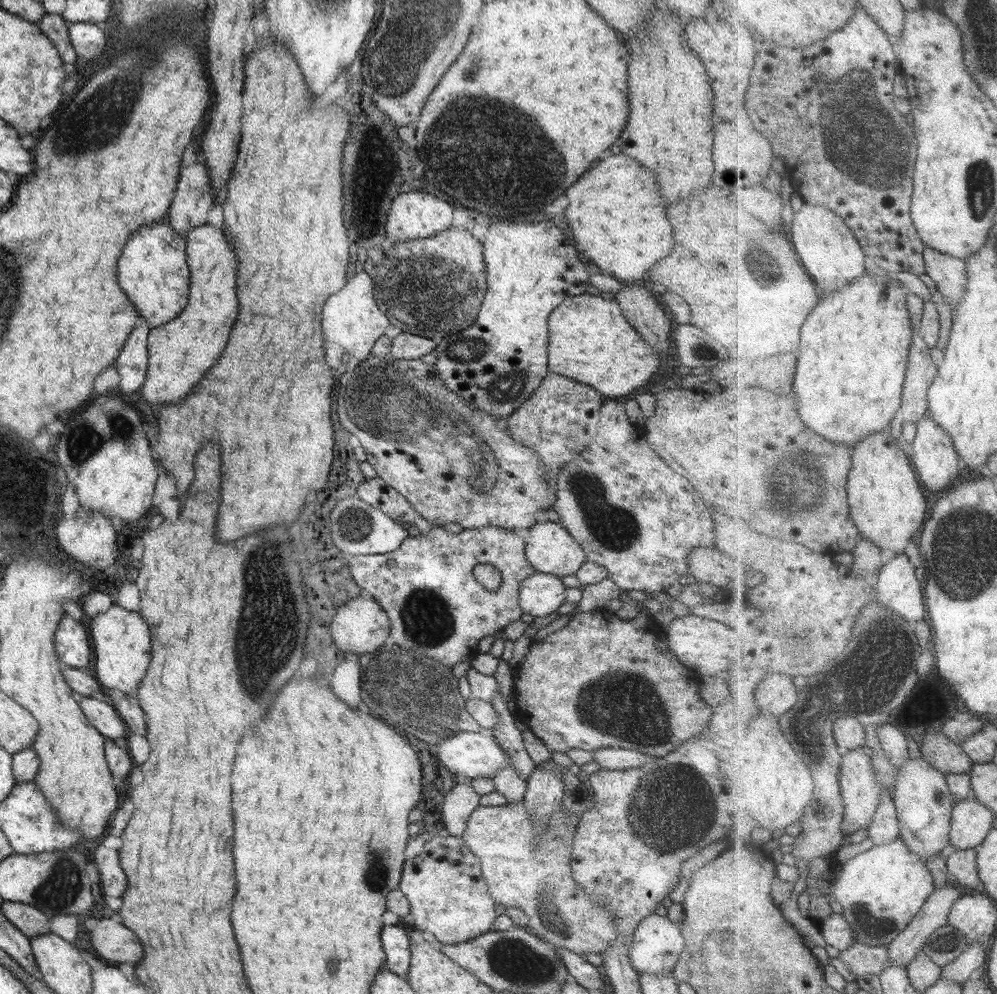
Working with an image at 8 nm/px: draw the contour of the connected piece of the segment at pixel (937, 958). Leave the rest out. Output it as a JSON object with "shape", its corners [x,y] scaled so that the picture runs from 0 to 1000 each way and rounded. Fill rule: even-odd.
{"shape":[[[951,930],[943,934],[937,942],[929,948],[927,957],[943,972],[949,973],[961,966],[969,956],[972,956],[973,947],[969,939]]]}

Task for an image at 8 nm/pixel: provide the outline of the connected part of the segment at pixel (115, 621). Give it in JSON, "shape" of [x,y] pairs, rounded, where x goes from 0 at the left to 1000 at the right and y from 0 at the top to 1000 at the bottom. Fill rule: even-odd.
{"shape":[[[115,606],[105,617],[92,621],[88,632],[94,646],[94,658],[96,658],[94,672],[100,689],[108,696],[116,693],[124,699],[136,702],[136,695],[146,679],[150,666],[150,630],[142,624],[138,616],[124,613]]]}

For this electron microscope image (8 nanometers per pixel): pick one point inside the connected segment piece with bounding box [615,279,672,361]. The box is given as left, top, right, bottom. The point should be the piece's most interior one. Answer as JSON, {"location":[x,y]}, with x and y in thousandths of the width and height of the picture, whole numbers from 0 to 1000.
{"location":[641,307]}

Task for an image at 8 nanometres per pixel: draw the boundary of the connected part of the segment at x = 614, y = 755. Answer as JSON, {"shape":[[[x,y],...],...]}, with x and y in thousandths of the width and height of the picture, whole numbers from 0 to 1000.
{"shape":[[[626,753],[603,754],[595,756],[594,760],[595,765],[602,770],[602,773],[616,775],[640,773],[640,771],[646,771],[659,765],[658,761]]]}

